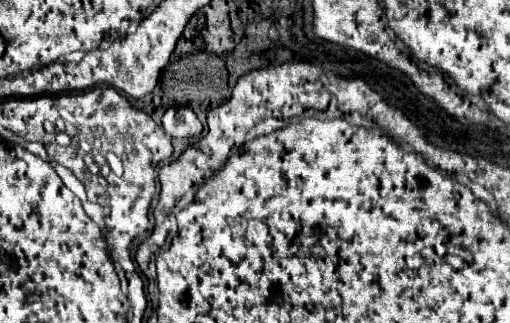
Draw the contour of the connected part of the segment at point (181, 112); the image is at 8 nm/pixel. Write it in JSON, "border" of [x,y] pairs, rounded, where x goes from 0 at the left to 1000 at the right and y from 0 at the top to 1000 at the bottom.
{"border":[[[333,328],[318,359],[318,390],[333,427],[373,427],[396,409],[396,384],[373,328]]]}

